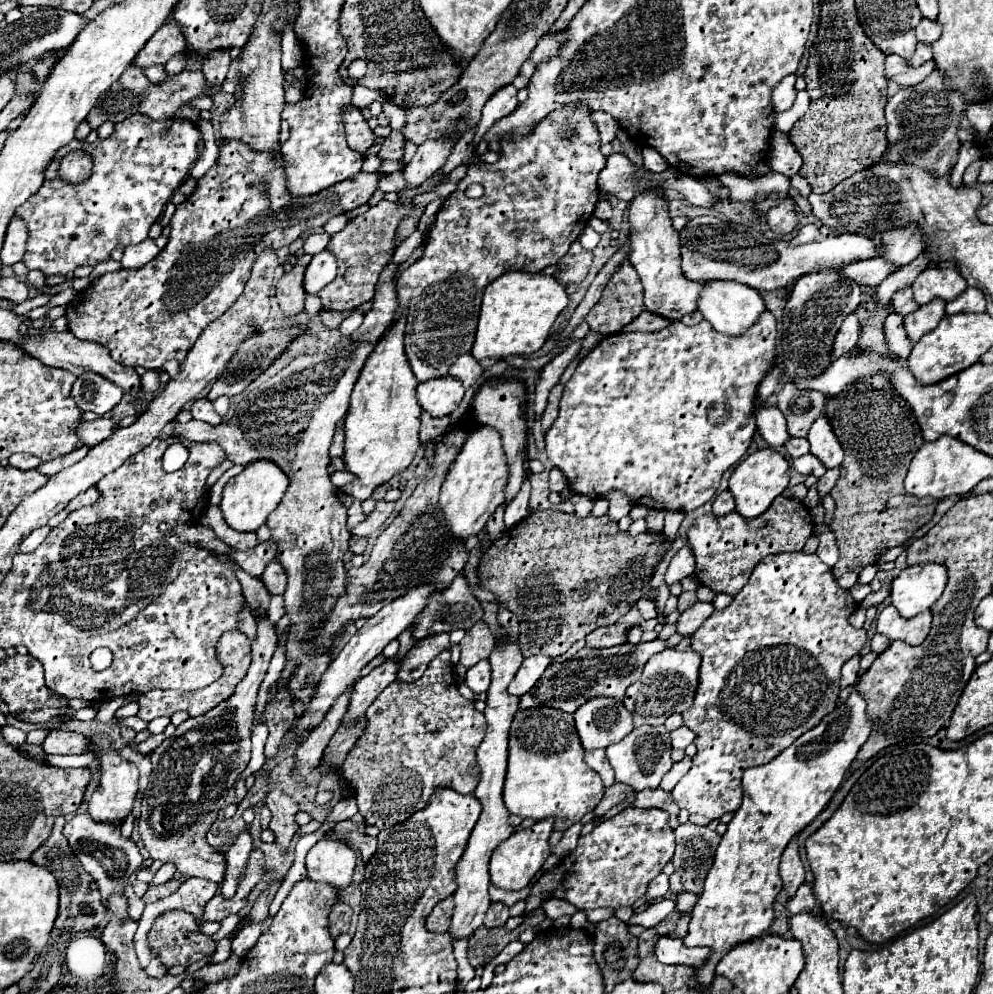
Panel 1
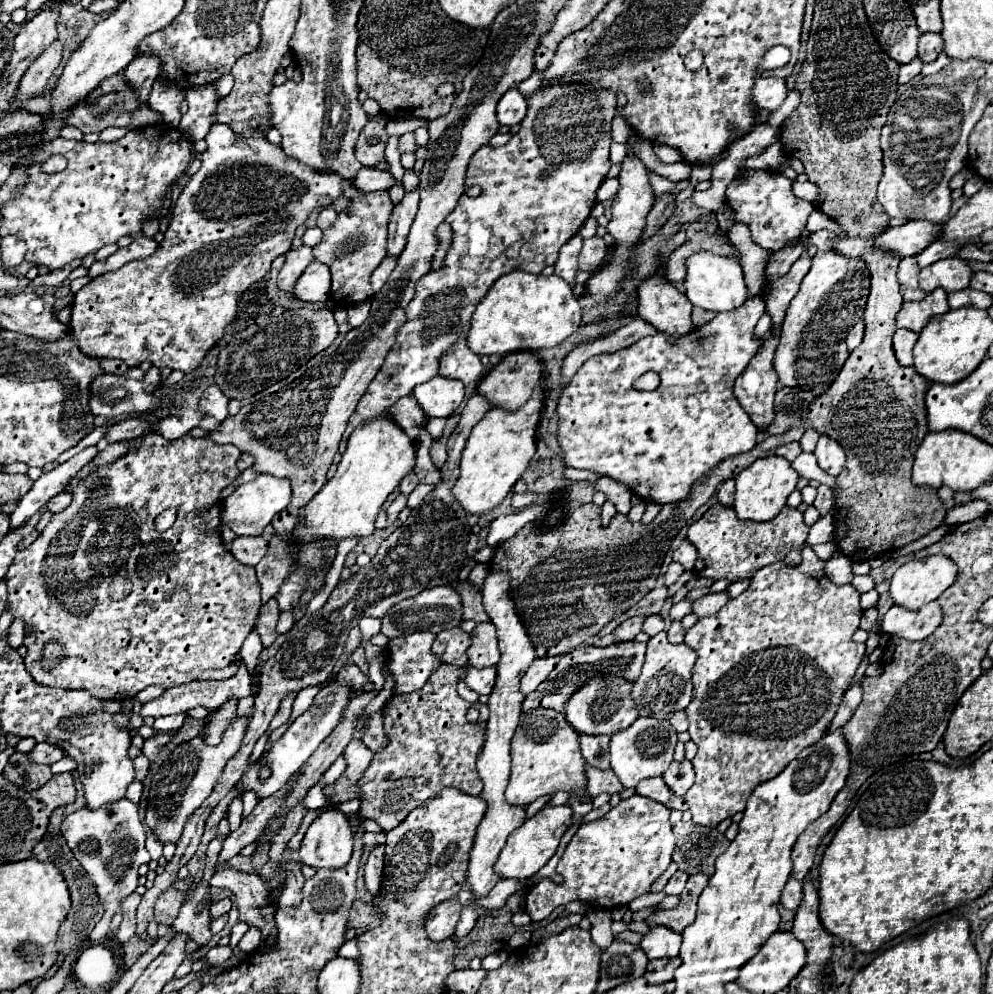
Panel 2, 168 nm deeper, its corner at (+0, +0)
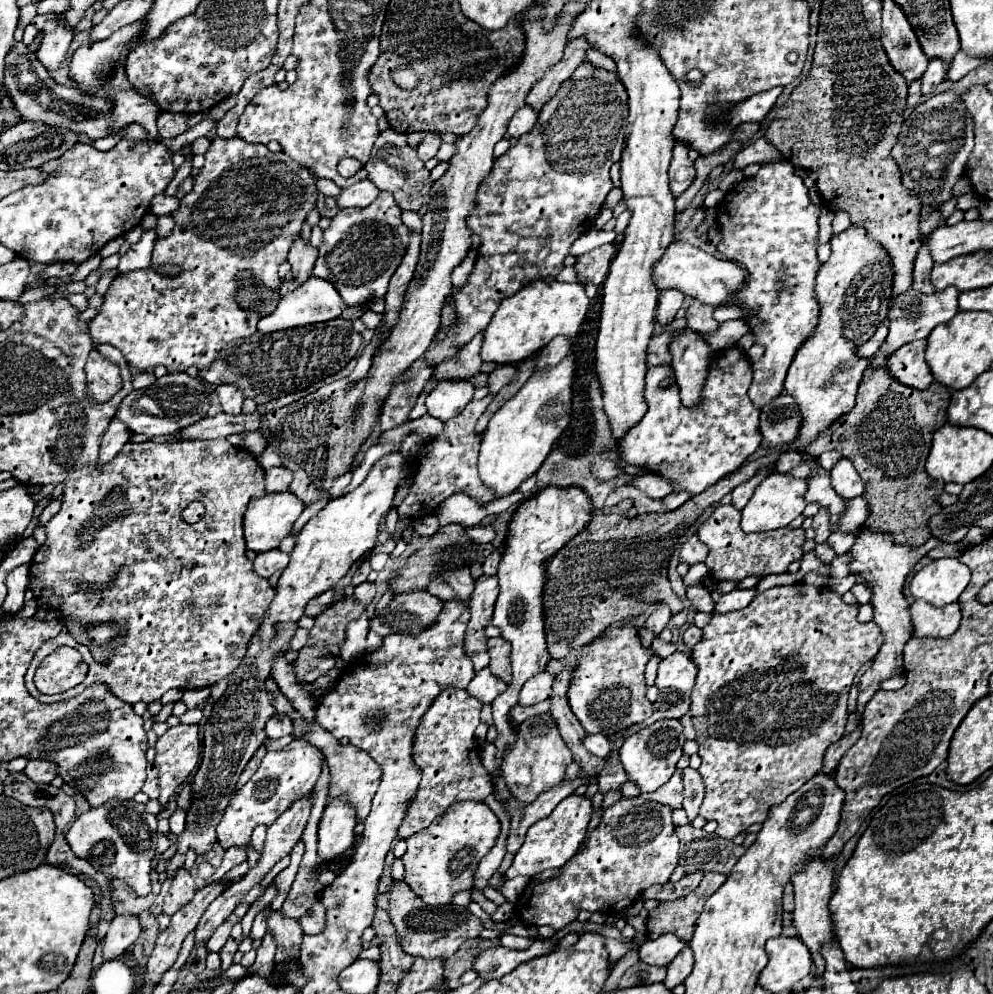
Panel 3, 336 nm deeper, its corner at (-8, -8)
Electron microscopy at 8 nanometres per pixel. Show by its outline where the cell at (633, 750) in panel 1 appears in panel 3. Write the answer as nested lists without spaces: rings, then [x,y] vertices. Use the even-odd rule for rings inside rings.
[[[657,720],[637,730],[621,746],[621,764],[625,768],[627,778],[635,782],[641,792],[655,792],[673,776],[677,760],[683,756],[683,744],[685,736],[679,720]]]

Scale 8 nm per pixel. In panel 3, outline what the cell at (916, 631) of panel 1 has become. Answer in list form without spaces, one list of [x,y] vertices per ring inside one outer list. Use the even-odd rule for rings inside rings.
[[[915,600],[909,612],[915,638],[949,638],[961,622],[959,604],[935,608],[927,606],[927,602]]]

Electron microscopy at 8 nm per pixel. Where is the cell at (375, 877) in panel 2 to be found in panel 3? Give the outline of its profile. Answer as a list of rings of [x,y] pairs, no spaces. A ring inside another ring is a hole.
[[[391,880],[389,888],[391,900],[389,900],[389,916],[393,926],[397,928],[399,942],[403,950],[411,956],[421,956],[425,960],[433,958],[449,958],[459,950],[459,946],[469,940],[477,938],[479,932],[483,930],[483,924],[479,918],[475,918],[467,906],[435,906],[435,908],[415,908],[415,892],[403,882],[403,880]]]

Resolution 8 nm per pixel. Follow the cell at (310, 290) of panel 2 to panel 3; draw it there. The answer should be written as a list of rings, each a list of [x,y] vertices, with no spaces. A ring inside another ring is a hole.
[[[311,276],[305,284],[301,284],[293,292],[285,294],[279,300],[275,312],[269,314],[269,316],[263,316],[259,320],[257,330],[259,332],[275,332],[275,330],[287,330],[287,328],[295,328],[295,326],[307,326],[307,324],[315,324],[315,322],[325,322],[325,320],[331,320],[331,318],[339,318],[345,308],[347,308],[345,302],[339,298],[339,292],[335,290],[335,286],[331,286],[331,282]]]

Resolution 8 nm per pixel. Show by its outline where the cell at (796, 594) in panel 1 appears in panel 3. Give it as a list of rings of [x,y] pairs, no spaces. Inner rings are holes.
[[[797,582],[791,586],[773,586],[765,592],[761,592],[743,610],[715,614],[711,618],[711,622],[703,628],[703,638],[691,652],[693,662],[699,666],[697,682],[695,682],[693,694],[691,694],[691,718],[693,718],[695,730],[697,730],[695,740],[699,744],[699,756],[703,758],[703,762],[699,766],[699,774],[705,780],[705,788],[707,788],[699,816],[705,820],[717,822],[717,830],[715,830],[717,836],[731,840],[739,832],[745,832],[751,824],[761,824],[763,818],[767,818],[767,810],[771,806],[783,802],[783,798],[787,798],[787,794],[791,794],[795,788],[803,786],[803,782],[807,782],[823,766],[823,754],[825,754],[827,746],[845,734],[849,688],[853,686],[859,668],[863,668],[865,662],[875,658],[875,654],[879,652],[879,648],[883,644],[883,634],[875,626],[875,622],[865,622],[865,624],[859,622],[857,612],[859,612],[859,604],[855,604],[855,606],[845,604],[843,598],[837,592],[829,590],[827,586],[817,588],[817,586],[809,586],[805,582]]]

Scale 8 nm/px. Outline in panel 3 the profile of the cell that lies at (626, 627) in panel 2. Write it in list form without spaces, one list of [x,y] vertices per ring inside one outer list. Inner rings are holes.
[[[659,604],[659,608],[657,608],[649,618],[647,618],[645,628],[651,630],[651,632],[655,632],[655,634],[659,634],[659,632],[667,626],[669,616],[671,616],[671,610],[667,608],[667,604]]]

